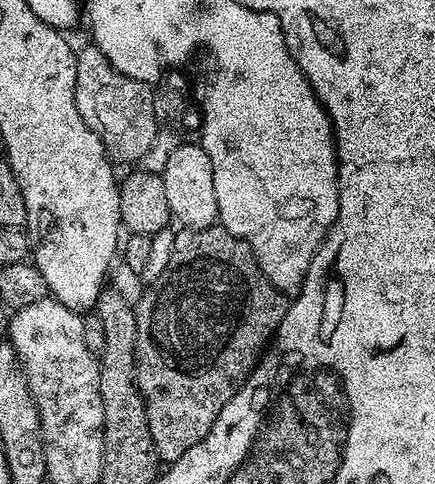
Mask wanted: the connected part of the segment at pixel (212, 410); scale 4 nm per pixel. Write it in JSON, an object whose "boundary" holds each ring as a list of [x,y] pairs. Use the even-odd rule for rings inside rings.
{"boundary":[[[219,226],[184,228],[177,231],[168,269],[157,278],[155,283],[149,283],[144,289],[146,290],[141,294],[140,301],[135,301],[134,304],[136,309],[136,385],[144,399],[150,438],[154,438],[157,457],[161,461],[171,462],[182,458],[182,454],[186,454],[190,446],[198,446],[198,442],[202,442],[206,434],[210,434],[218,414],[222,414],[222,406],[226,406],[226,402],[230,402],[230,398],[238,394],[238,390],[252,376],[252,371],[271,345],[276,331],[280,329],[280,323],[286,314],[290,300],[272,285],[270,278],[266,278],[266,274],[258,266],[256,255],[252,253],[246,241]]]}

